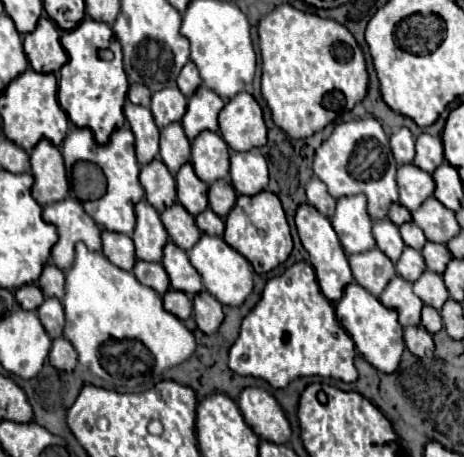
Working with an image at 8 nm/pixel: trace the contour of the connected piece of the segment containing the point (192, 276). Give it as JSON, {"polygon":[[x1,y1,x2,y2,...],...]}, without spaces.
{"polygon":[[171,241,163,247,163,267,173,289,183,291,189,297,197,295,203,289,199,273,195,271,195,267,191,267,191,263,187,263,187,253]]}

